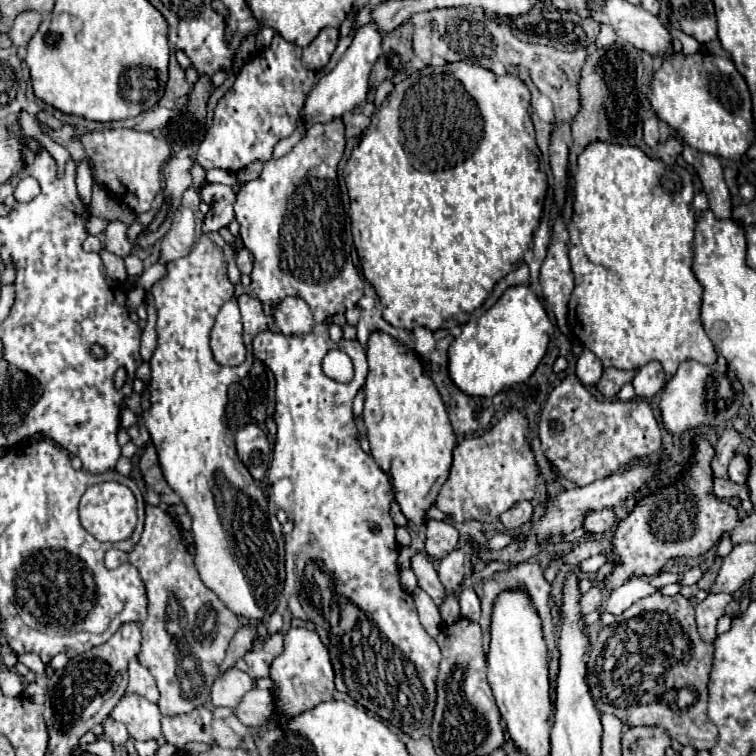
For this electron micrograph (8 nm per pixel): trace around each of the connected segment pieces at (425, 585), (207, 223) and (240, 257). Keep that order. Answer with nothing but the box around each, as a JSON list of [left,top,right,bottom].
[[412,553,446,605],[200,183,234,233],[236,247,252,275]]

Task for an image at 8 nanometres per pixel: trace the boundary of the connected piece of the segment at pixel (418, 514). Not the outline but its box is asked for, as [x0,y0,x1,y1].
[364,331,456,523]

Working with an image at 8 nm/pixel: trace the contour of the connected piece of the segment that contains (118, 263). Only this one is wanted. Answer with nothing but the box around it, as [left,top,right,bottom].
[100,249,128,283]

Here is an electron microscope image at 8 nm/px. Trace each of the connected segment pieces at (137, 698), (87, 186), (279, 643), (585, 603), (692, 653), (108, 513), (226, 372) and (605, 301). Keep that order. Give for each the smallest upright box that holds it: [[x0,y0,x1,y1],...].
[[110,693,162,741],[76,161,94,205],[244,633,284,679],[580,585,604,615],[586,593,718,751],[80,481,136,543],[142,235,284,621],[568,143,716,383]]

